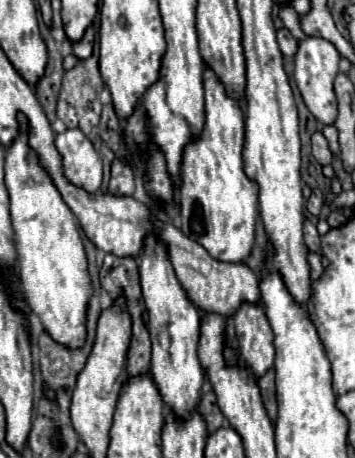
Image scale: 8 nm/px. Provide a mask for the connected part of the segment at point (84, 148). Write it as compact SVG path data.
M77 128L57 134L55 146L63 156L67 180L87 192L97 192L103 178L103 164L91 140Z

